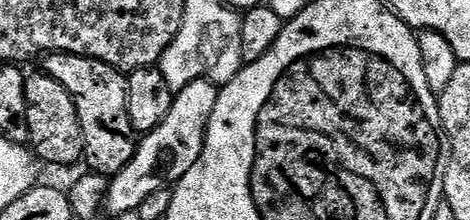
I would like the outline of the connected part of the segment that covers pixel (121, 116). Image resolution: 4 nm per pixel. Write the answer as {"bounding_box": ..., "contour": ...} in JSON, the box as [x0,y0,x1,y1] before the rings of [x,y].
{"bounding_box":[44,53,138,177],"contour":[[[49,53],[44,56],[44,74],[50,75],[59,85],[63,85],[71,93],[81,118],[81,128],[85,134],[85,154],[83,163],[90,172],[112,177],[120,173],[133,159],[137,152],[138,136],[133,129],[129,116],[129,85],[126,76],[116,67],[108,63],[100,63],[97,59],[88,59],[86,55],[66,55],[64,53]]]}

